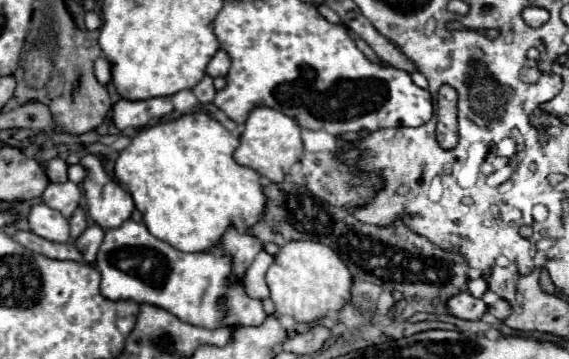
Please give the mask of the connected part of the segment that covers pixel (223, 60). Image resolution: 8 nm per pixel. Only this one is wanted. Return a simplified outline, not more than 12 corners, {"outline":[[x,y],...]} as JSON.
{"outline":[[219,49],[207,65],[209,77],[225,77],[229,55]]}

